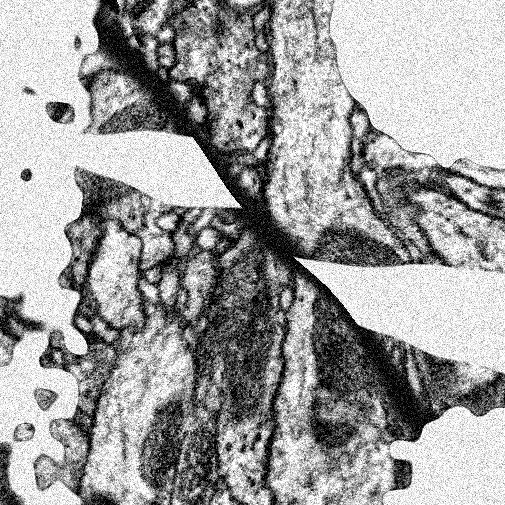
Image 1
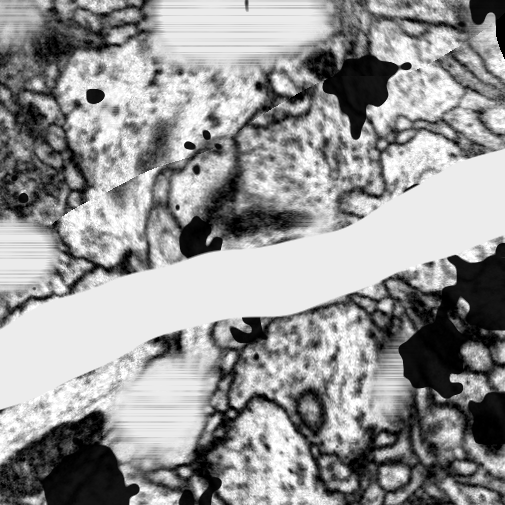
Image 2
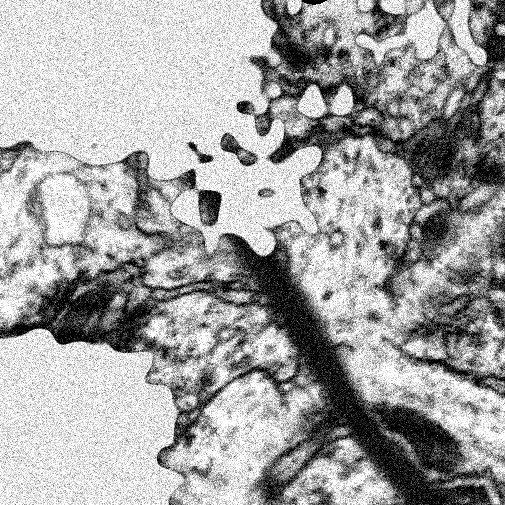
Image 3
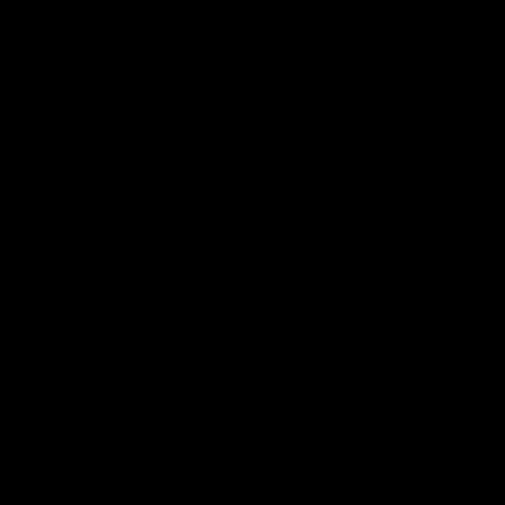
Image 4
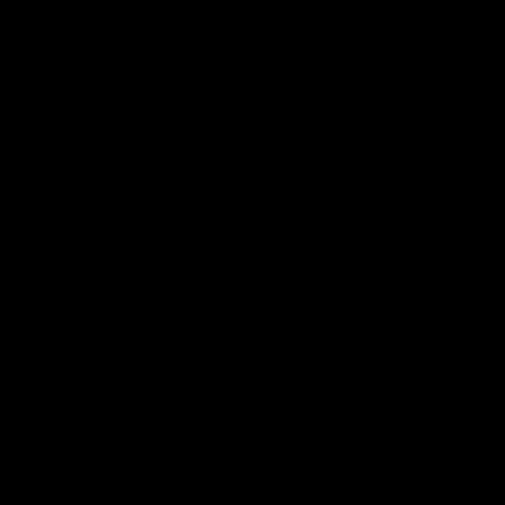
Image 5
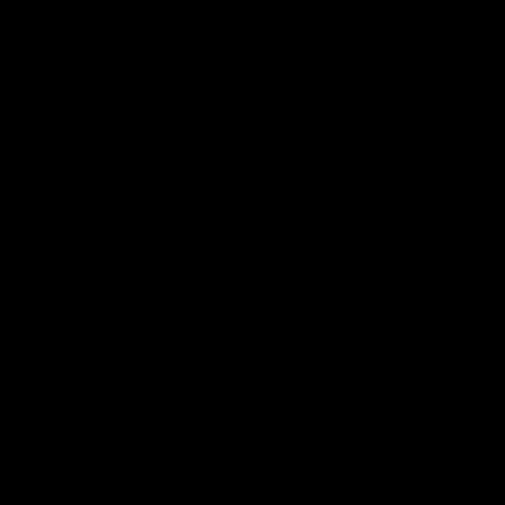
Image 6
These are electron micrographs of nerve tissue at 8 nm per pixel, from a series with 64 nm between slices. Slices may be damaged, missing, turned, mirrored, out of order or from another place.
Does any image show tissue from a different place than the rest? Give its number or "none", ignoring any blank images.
1

